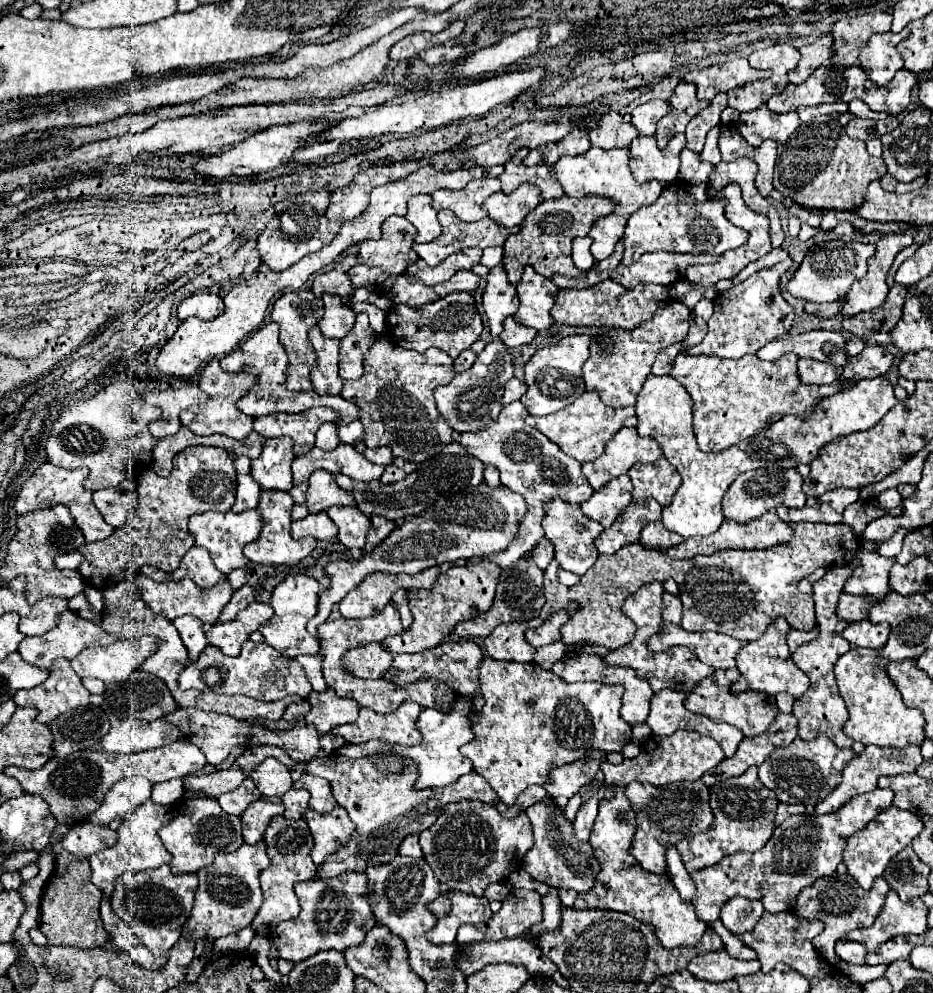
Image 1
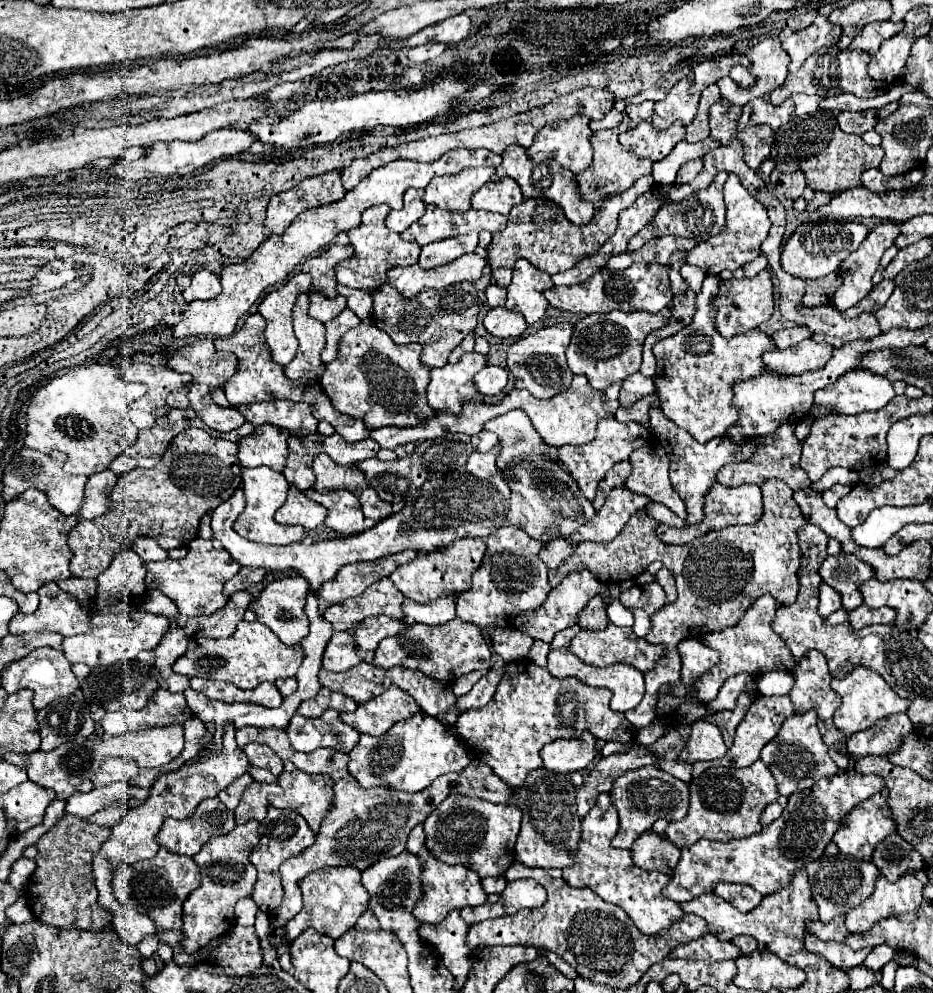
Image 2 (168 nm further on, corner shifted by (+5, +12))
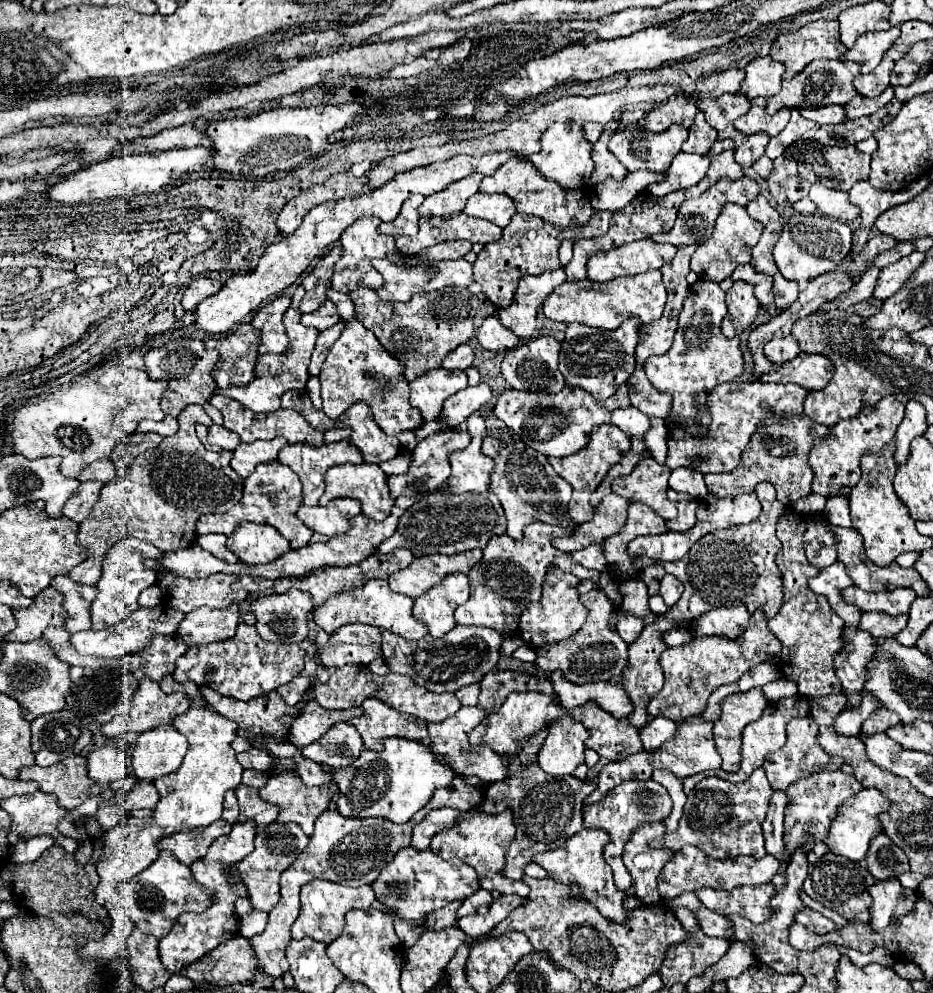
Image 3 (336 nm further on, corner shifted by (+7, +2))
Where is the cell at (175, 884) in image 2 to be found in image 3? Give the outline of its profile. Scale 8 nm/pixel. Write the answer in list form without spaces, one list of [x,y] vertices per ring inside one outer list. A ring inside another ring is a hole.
[[[159,852],[159,858],[147,870],[119,886],[119,894],[123,902],[131,906],[131,918],[135,926],[145,934],[153,934],[155,938],[169,934],[179,914],[203,912],[211,902],[211,894],[193,880],[189,866],[177,862],[169,852]]]

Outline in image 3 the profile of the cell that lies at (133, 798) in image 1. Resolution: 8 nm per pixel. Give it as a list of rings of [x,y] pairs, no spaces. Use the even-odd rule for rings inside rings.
[[[101,746],[89,754],[89,778],[97,784],[109,784],[127,776],[127,756],[119,746]]]

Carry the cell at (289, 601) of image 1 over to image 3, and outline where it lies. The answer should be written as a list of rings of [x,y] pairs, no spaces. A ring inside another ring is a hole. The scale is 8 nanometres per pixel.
[[[291,588],[285,594],[261,596],[251,604],[251,612],[257,618],[257,632],[271,642],[301,644],[307,634],[307,616],[313,610],[313,602],[307,592]]]

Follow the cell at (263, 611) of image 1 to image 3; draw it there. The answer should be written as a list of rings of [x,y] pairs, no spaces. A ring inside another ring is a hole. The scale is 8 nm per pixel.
[[[231,604],[225,610],[197,608],[179,624],[179,636],[187,646],[207,646],[209,642],[225,642],[233,638],[239,626],[239,606]]]

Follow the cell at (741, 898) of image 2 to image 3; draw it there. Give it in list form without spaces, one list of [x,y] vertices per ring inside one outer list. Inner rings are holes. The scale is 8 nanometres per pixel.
[[[741,886],[733,890],[713,890],[701,888],[695,892],[697,898],[717,914],[739,914],[755,924],[765,922],[771,914],[769,900],[775,894],[775,886]]]

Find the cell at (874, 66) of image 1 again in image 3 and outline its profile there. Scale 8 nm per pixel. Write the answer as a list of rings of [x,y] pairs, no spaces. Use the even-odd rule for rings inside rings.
[[[889,28],[887,32],[869,32],[855,40],[853,48],[843,54],[845,60],[853,60],[861,64],[861,72],[869,74],[875,70],[883,58],[883,54],[891,48],[891,44],[899,38],[899,28]]]

